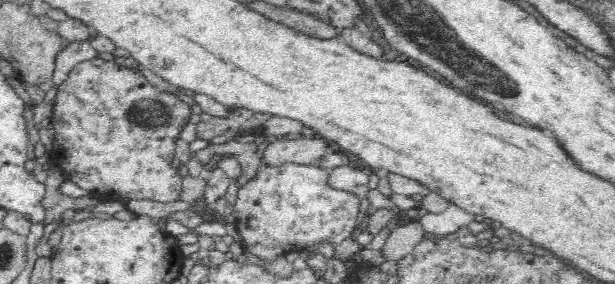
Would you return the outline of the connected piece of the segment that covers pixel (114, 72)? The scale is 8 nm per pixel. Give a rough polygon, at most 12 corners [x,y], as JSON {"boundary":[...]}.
{"boundary":[[99,57],[55,87],[49,156],[123,202],[179,200],[189,105]]}

